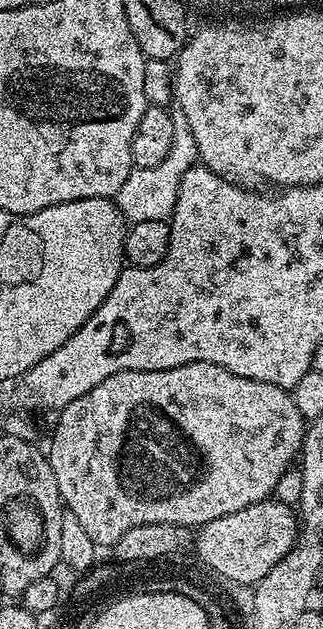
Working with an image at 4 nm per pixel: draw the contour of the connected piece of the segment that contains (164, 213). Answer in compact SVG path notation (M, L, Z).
M180 110L172 111L174 121L174 145L170 145L170 153L159 165L149 167L133 167L126 177L122 189L114 196L114 202L120 212L124 214L129 224L138 221L171 220L174 205L178 201L178 187L182 185L182 177L190 173L190 169L197 166L200 154L198 145L194 145L194 133L190 133L190 125L186 125L186 117Z

